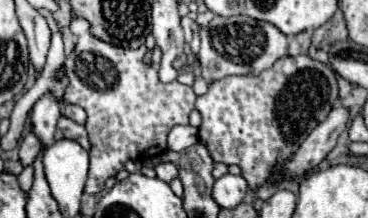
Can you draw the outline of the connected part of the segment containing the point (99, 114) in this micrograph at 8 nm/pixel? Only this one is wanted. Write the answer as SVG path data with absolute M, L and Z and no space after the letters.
M83 18L71 20L71 32L79 36L73 56L65 60L69 88L67 104L77 104L87 112L87 132L91 140L91 164L85 184L87 194L99 194L105 180L115 176L127 160L155 158L167 150L167 134L177 124L189 124L189 112L195 108L195 92L191 86L169 82L163 84L157 70L145 62L147 48L127 50L109 46L89 34L89 22Z

